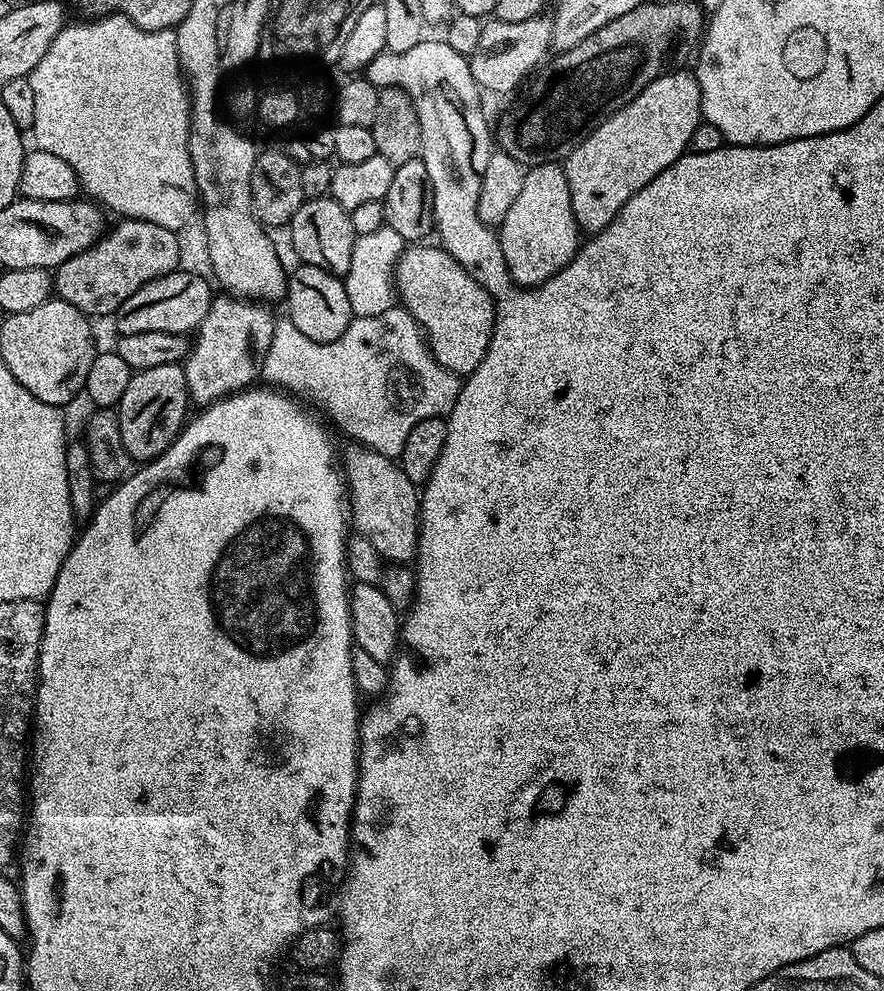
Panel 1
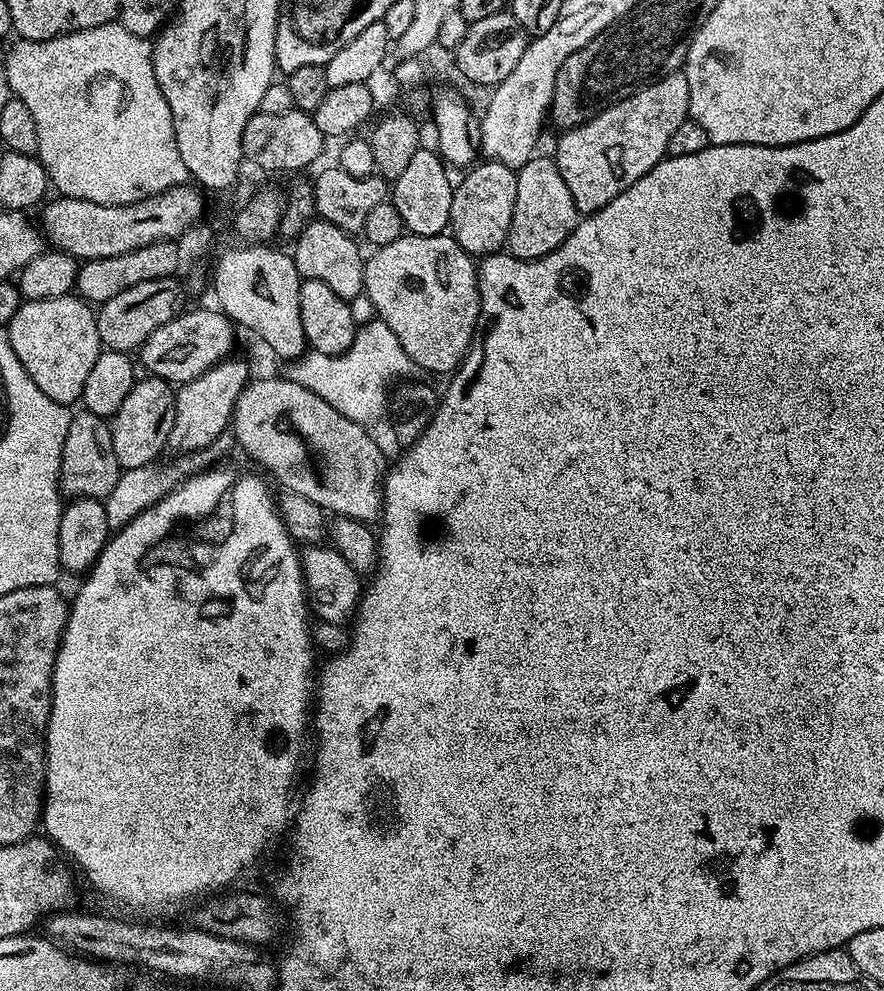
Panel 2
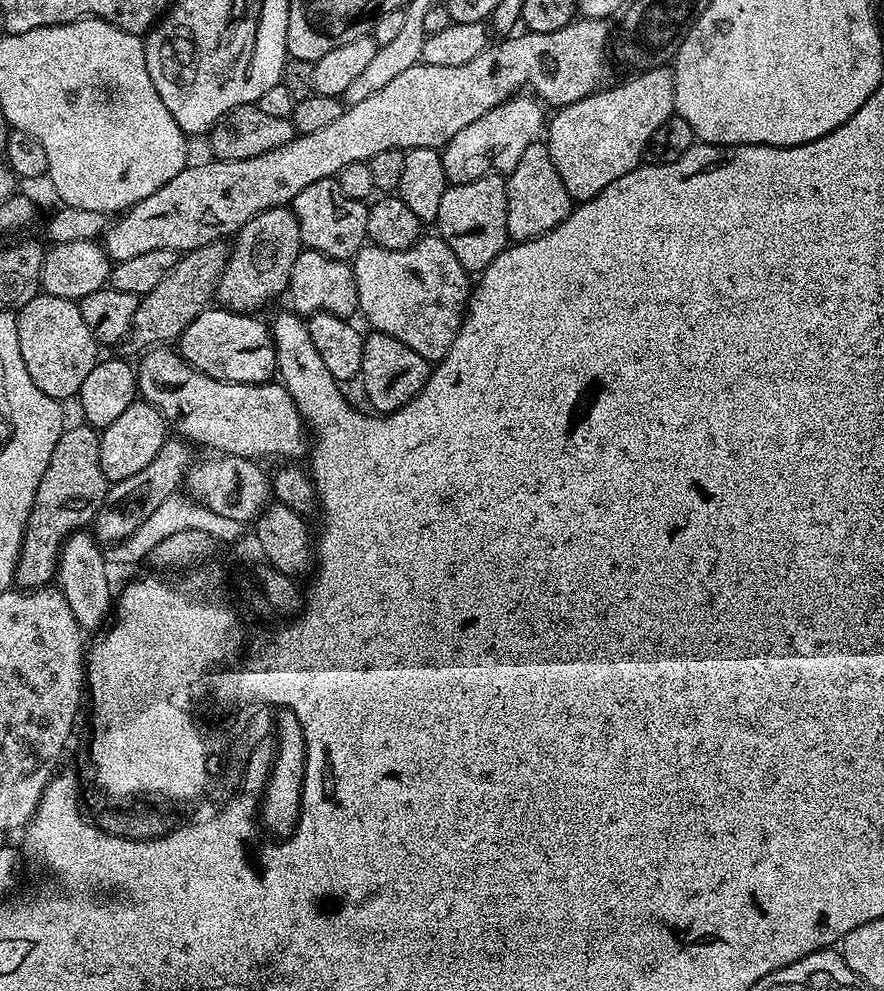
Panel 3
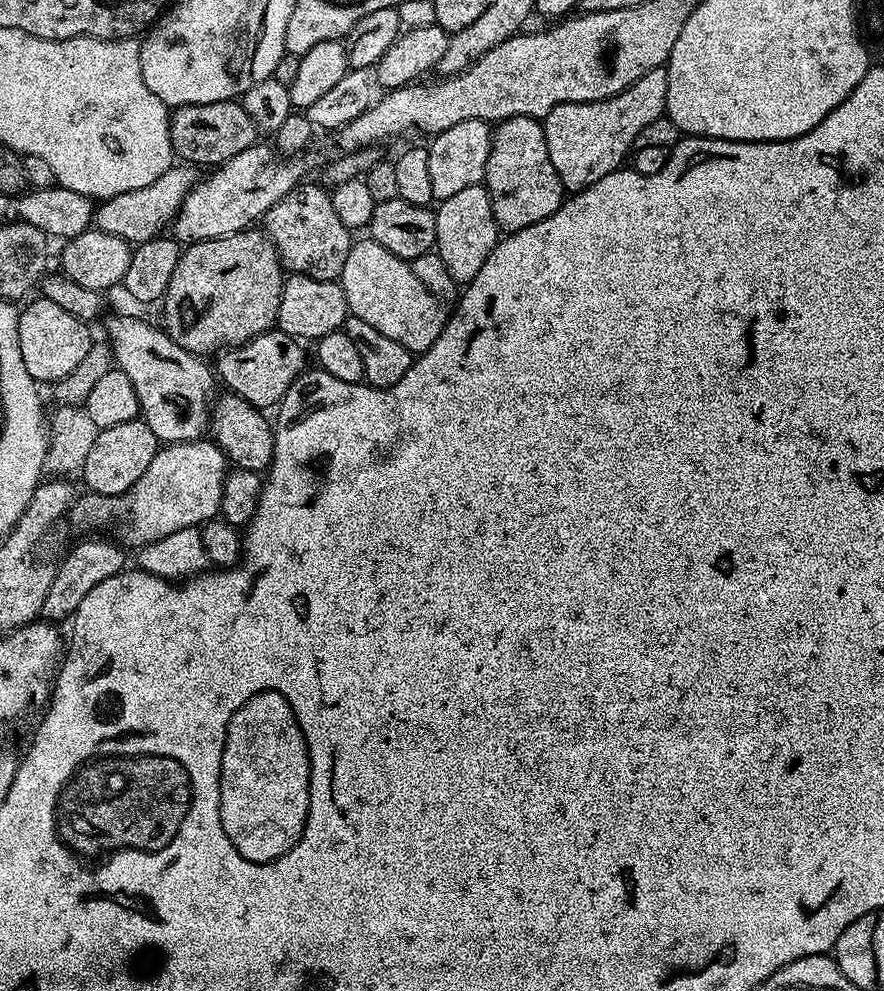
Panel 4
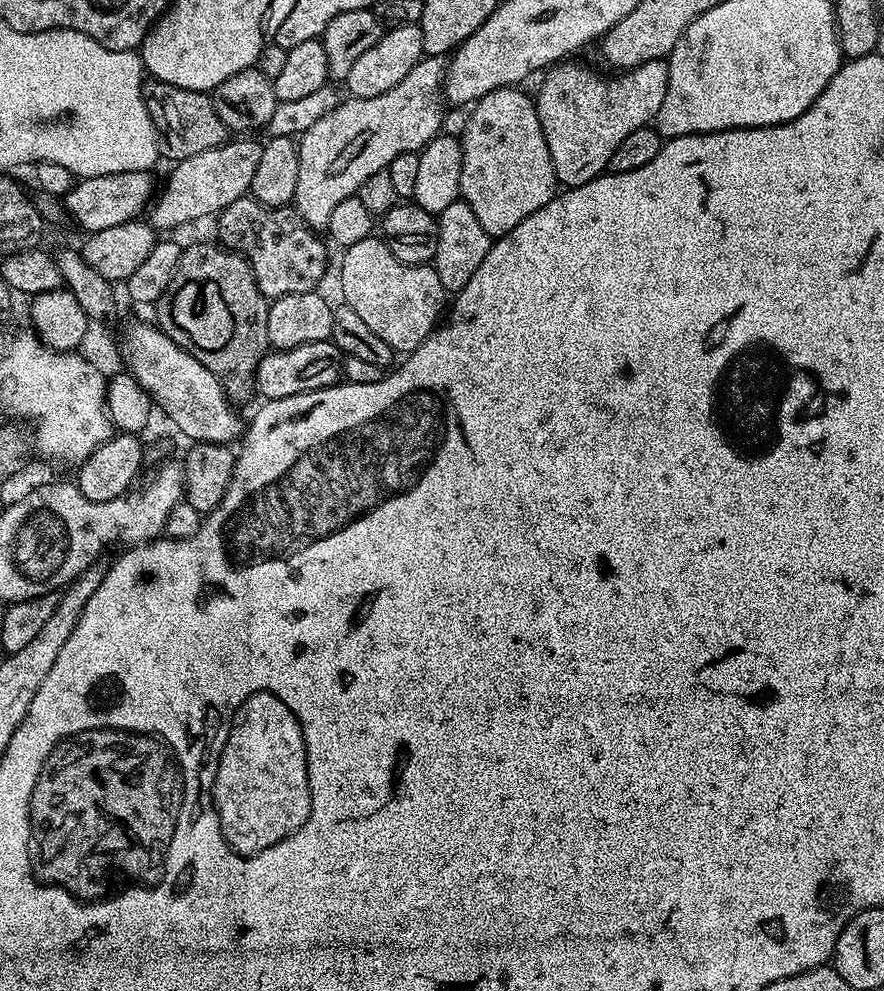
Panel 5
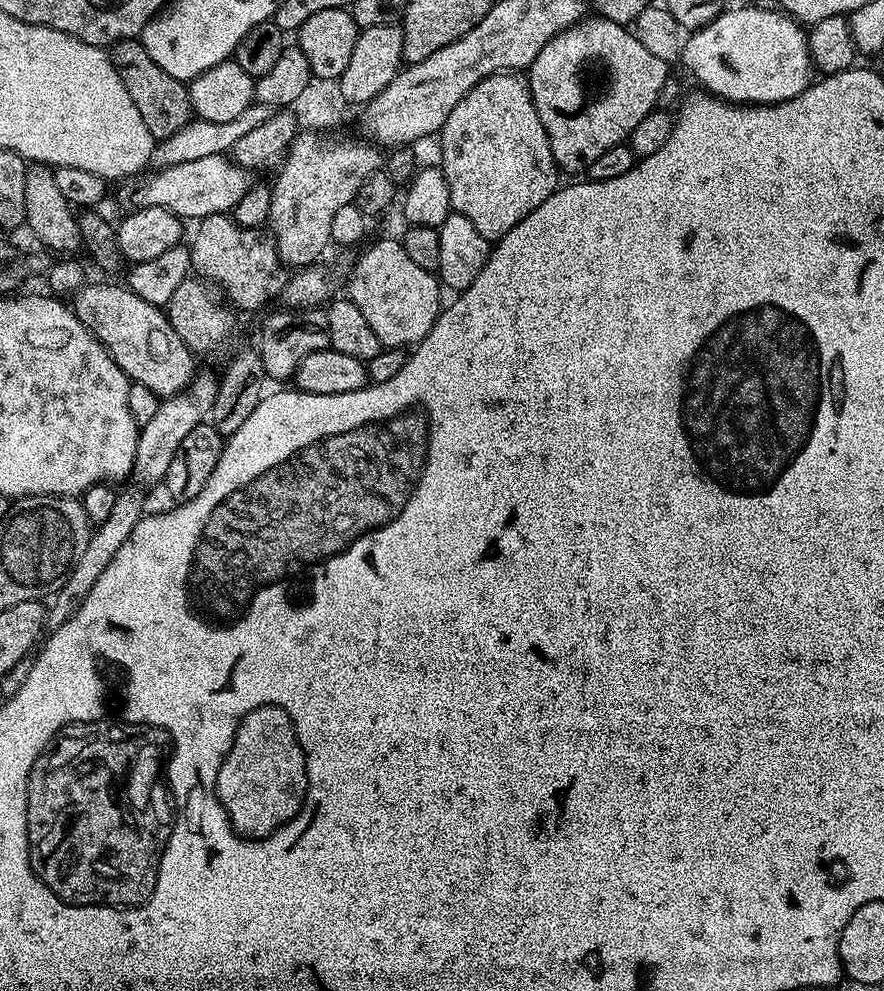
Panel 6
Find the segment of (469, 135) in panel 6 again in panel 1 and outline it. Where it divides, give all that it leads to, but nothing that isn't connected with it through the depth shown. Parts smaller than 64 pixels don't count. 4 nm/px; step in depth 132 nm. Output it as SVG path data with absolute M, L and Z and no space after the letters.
M559 163L534 164L525 171L522 191L514 198L506 218L498 226L502 258L514 283L521 288L538 288L558 274L576 257L582 233L576 226L570 202L570 186Z

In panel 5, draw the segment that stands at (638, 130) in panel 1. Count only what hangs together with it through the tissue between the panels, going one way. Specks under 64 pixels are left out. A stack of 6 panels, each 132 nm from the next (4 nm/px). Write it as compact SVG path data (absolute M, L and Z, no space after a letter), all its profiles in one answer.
M651 60L637 68L608 77L599 76L594 69L584 64L568 63L572 62L561 62L543 73L540 93L535 93L534 99L538 122L542 122L542 134L550 150L550 162L554 166L557 185L577 188L608 168L610 158L614 158L614 150L618 150L618 145L628 135L634 134L634 130L639 128L649 127L655 121L662 106L662 98L666 98L668 66L664 60Z

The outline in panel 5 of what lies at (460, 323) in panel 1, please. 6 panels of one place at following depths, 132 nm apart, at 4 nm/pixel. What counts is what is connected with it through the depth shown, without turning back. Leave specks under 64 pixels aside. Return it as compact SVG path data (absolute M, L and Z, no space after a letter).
M375 235L368 236L362 242L354 242L354 246L343 249L341 256L344 256L340 260L340 292L344 295L343 303L348 304L354 314L360 315L362 322L366 322L366 326L370 326L370 330L374 330L374 334L378 334L378 338L382 338L382 342L386 342L386 346L390 346L393 353L407 354L422 346L424 339L436 331L438 321L446 308L446 293L442 282L438 282L435 267L407 264L394 258L383 239Z

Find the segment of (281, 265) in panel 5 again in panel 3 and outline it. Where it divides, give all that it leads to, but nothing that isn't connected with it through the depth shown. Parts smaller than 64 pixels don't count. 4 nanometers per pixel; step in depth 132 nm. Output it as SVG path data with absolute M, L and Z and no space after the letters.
M339 179L310 182L302 194L292 199L290 207L298 218L300 243L305 249L348 262L365 247L368 240L369 205L362 200L346 198L346 194L342 194Z

